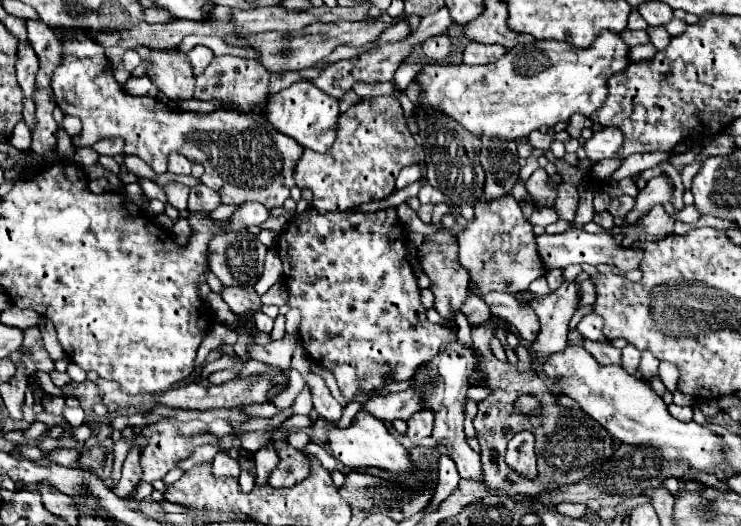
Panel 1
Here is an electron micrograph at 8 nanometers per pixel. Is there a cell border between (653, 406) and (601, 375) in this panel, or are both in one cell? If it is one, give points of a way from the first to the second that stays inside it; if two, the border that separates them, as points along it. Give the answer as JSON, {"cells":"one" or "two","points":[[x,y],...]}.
{"cells":"one","points":[[623,384]]}

